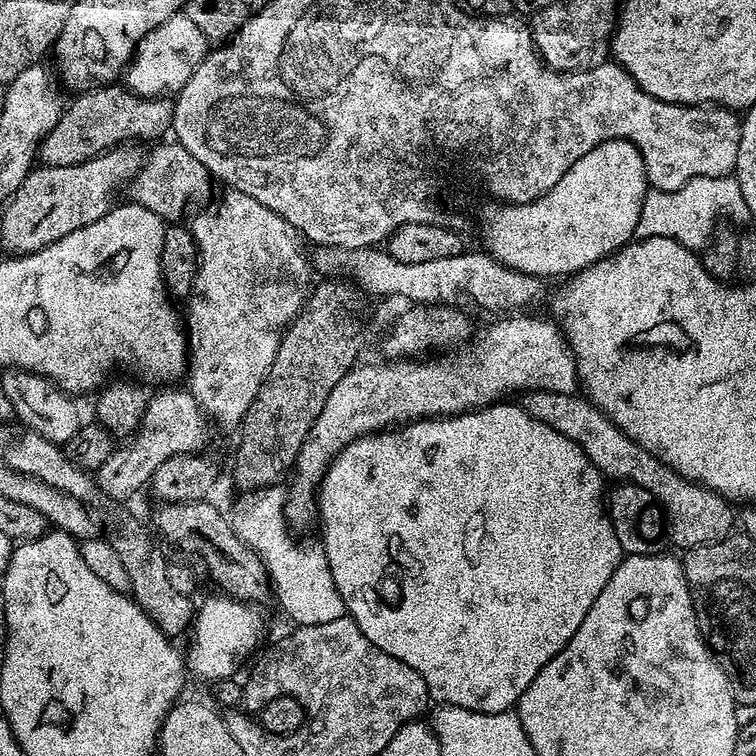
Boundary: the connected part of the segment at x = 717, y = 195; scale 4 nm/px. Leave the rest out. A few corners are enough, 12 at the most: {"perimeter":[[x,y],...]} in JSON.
{"perimeter":[[731,176],[649,191],[636,236],[708,247],[719,216],[744,208]]}

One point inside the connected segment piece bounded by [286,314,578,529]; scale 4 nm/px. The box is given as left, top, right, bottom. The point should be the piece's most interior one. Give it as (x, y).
(521, 353)

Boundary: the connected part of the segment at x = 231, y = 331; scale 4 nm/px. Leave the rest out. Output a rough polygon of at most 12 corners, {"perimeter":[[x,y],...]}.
{"perimeter":[[228,190],[190,223],[186,381],[209,421],[254,402],[314,268]]}

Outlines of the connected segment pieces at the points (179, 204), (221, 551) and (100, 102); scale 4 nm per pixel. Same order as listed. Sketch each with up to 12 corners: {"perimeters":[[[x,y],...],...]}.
{"perimeters":[[[175,140],[145,157],[129,196],[163,220],[205,201],[211,173]],[[207,499],[164,502],[155,531],[227,595],[269,599],[268,571]],[[84,90],[44,135],[45,168],[74,166],[172,126],[173,101]]]}

